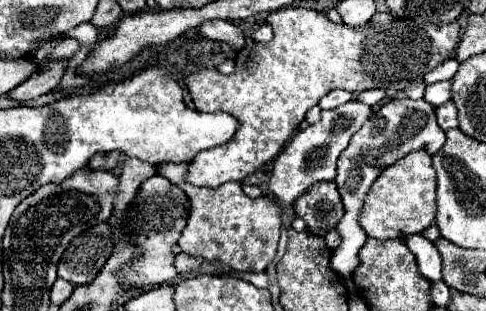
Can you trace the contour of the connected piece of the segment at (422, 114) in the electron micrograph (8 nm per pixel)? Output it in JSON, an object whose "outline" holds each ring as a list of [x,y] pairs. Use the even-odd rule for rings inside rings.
{"outline":[[[391,99],[391,101],[387,101],[351,137],[347,149],[339,155],[339,161],[337,161],[337,179],[335,179],[335,183],[337,183],[339,195],[341,195],[343,205],[345,205],[345,215],[337,225],[337,231],[341,233],[343,241],[333,251],[333,257],[331,257],[331,263],[329,263],[329,267],[333,267],[333,271],[337,271],[341,277],[351,277],[353,267],[357,267],[357,263],[359,263],[357,253],[359,253],[359,247],[367,241],[367,235],[361,229],[361,225],[357,223],[357,217],[361,213],[363,199],[365,199],[369,187],[373,185],[373,181],[379,177],[379,173],[385,167],[393,165],[395,161],[403,159],[405,155],[409,155],[411,151],[423,149],[429,155],[433,155],[433,153],[437,153],[441,149],[443,143],[445,143],[445,133],[435,121],[433,105],[427,103],[425,99],[419,99],[419,101]]]}

